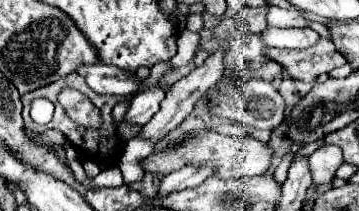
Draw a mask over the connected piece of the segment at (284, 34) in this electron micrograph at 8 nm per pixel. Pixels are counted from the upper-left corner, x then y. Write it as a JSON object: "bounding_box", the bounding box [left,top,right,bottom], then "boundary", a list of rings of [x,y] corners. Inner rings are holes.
{"bounding_box":[261,26,319,50],"boundary":[[[267,26],[261,34],[263,42],[273,48],[289,48],[289,50],[305,50],[319,42],[319,34],[311,28],[271,28]]]}

